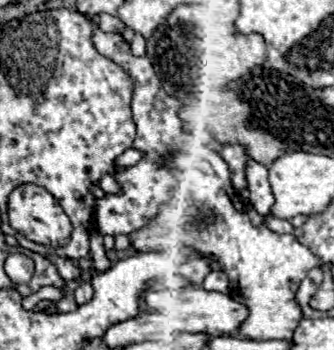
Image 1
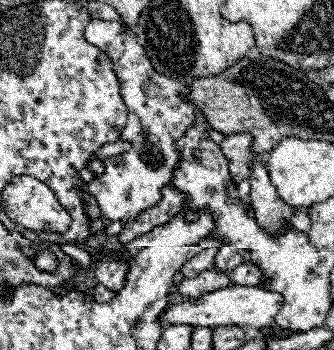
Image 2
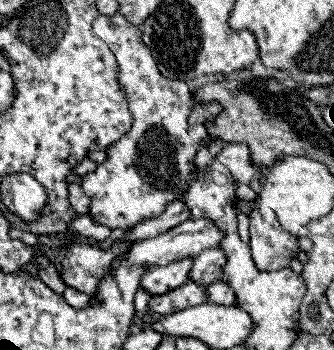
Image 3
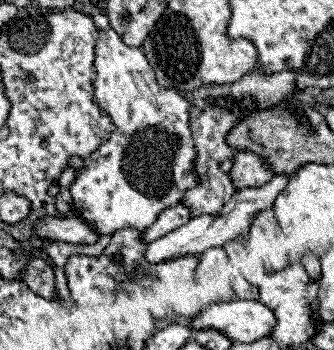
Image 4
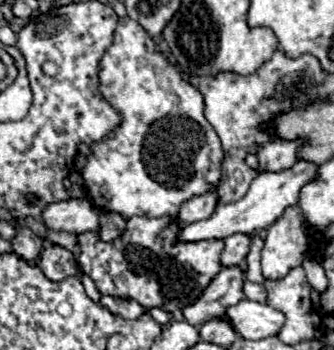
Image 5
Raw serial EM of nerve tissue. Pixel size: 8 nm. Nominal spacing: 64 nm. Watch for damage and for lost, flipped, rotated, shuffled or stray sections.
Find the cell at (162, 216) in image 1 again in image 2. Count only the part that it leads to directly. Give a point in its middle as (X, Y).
(172, 202)

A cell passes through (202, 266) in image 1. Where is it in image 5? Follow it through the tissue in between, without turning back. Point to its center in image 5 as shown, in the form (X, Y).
(236, 248)

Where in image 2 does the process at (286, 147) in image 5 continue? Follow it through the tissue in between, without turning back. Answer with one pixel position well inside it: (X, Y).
(238, 147)

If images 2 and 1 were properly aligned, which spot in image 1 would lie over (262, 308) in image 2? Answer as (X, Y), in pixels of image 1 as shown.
(235, 314)

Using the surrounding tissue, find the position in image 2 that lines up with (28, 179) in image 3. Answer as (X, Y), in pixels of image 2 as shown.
(27, 183)

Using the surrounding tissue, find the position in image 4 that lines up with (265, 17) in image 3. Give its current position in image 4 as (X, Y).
(261, 28)

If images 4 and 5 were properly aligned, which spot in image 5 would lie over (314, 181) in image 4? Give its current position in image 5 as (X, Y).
(332, 173)

